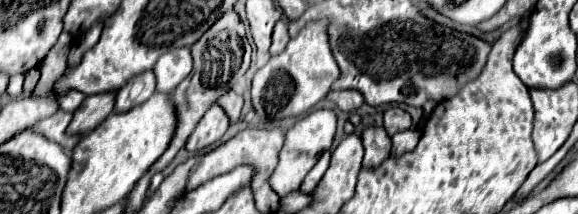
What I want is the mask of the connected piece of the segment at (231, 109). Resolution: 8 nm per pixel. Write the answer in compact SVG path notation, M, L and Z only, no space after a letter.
M229 89L223 97L219 97L217 103L223 105L225 113L229 115L229 119L231 119L233 123L239 121L239 117L241 117L241 109L243 109L243 97L241 97L241 95L237 95L235 91Z

